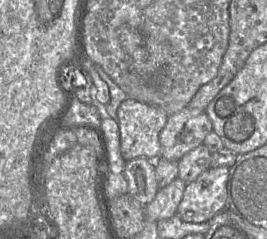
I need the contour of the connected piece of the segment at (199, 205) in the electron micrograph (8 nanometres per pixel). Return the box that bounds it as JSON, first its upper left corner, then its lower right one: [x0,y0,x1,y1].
[176,167,228,223]

